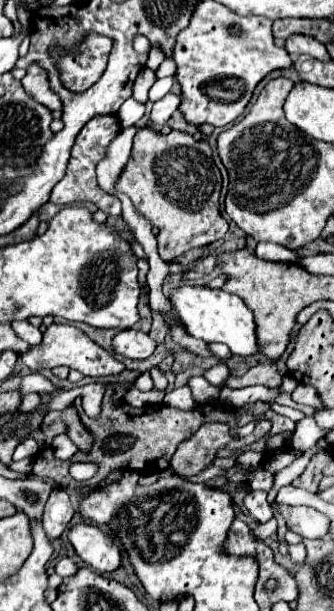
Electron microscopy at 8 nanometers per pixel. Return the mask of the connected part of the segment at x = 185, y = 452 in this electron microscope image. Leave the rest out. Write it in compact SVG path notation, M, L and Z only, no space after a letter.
M268 420L268 426L256 426L254 438L248 436L242 442L236 442L230 434L228 426L200 426L200 430L186 442L182 442L172 456L172 470L180 476L194 476L200 470L204 470L214 458L220 448L238 450L244 448L264 436L268 436L272 428L272 422Z

